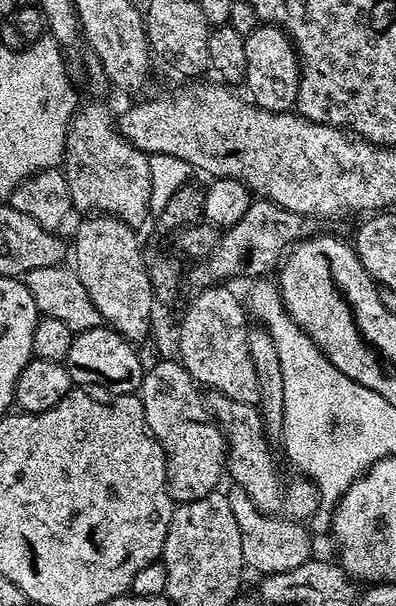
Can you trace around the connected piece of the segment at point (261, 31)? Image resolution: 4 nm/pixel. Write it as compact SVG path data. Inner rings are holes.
M261 23L250 35L244 38L246 42L246 89L251 103L259 108L265 108L267 112L286 112L295 105L300 89L300 62L296 55L296 47L292 39L275 24Z

